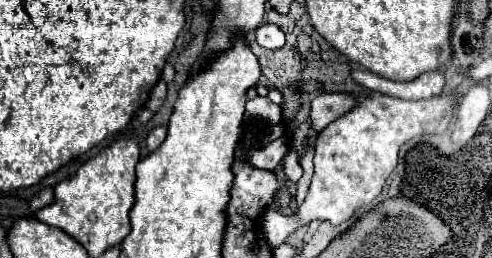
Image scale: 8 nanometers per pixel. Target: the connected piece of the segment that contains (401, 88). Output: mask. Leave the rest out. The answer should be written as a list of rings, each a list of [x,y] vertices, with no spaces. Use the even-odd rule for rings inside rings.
[[[354,70],[352,78],[360,84],[364,84],[366,88],[372,88],[382,94],[396,96],[396,98],[404,98],[404,100],[418,100],[418,98],[436,96],[444,90],[444,84],[446,84],[446,78],[438,70],[422,74],[412,82],[392,82],[392,80],[378,76],[378,74],[360,72],[360,70]]]

